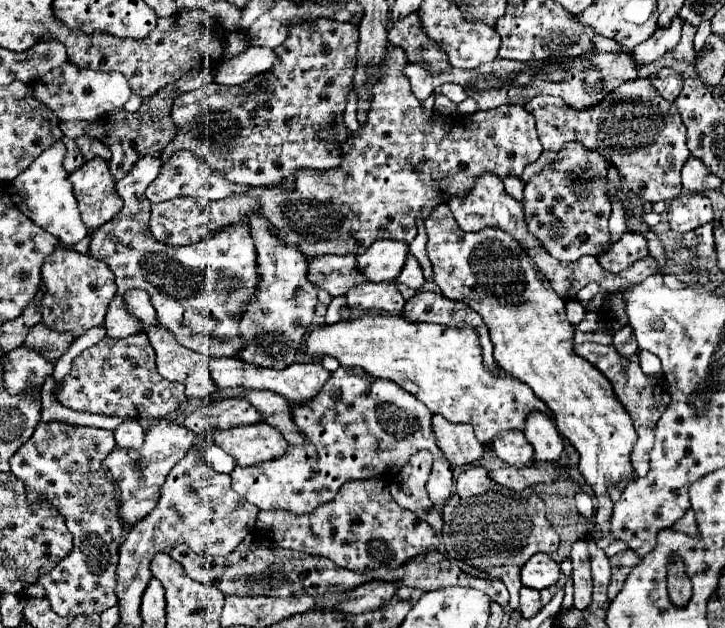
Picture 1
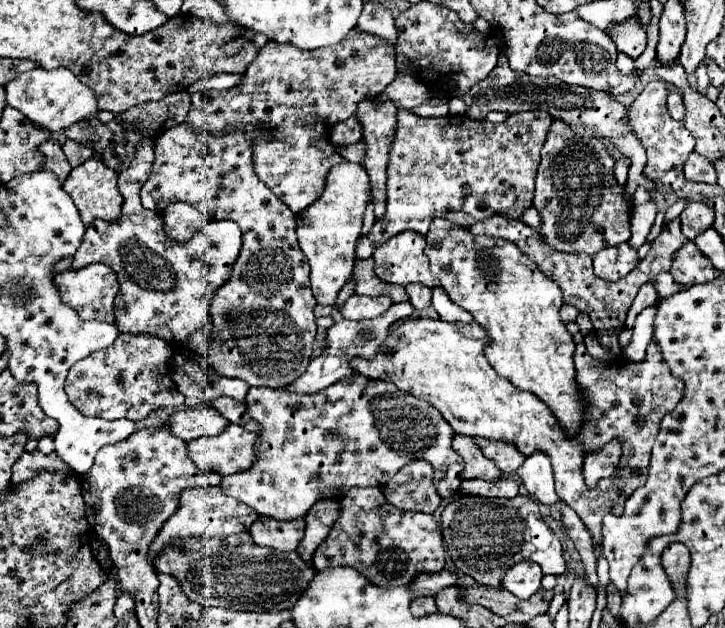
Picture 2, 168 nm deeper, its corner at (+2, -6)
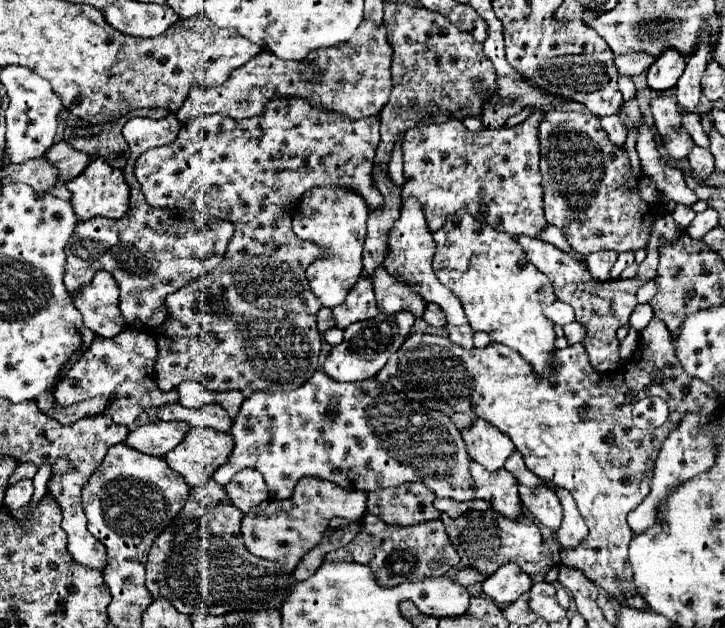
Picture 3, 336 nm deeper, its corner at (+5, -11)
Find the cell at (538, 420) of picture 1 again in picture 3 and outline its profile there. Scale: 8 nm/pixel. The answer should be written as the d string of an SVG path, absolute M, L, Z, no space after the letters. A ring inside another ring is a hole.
M520 486L520 500L524 508L546 528L556 532L562 524L562 512L560 512L560 500L556 500L556 494L550 488L524 488Z

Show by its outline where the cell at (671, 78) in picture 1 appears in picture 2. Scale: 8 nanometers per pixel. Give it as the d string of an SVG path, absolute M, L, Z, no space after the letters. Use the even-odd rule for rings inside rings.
M669 91L669 95L667 95L667 109L669 109L673 119L683 119L683 115L685 115L683 99L681 99L681 95L677 91Z

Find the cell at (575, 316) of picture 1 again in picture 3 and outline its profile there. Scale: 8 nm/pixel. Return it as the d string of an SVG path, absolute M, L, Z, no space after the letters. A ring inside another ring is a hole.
M554 302L554 304L546 306L546 308L544 308L544 316L546 316L548 320L552 320L554 324L560 324L560 326L566 326L566 324L574 322L574 312L572 312L572 308L570 308L568 304L564 304L564 302Z

